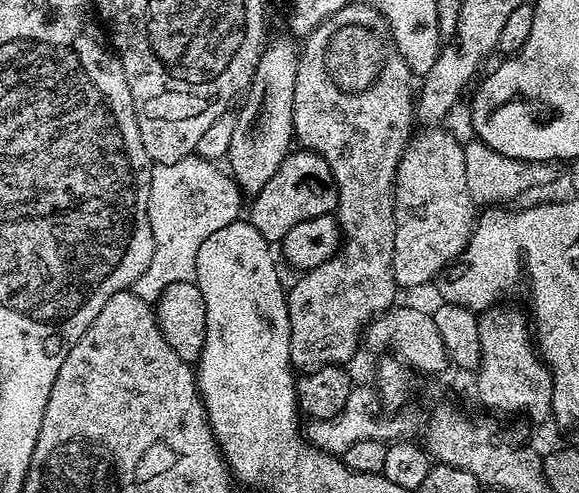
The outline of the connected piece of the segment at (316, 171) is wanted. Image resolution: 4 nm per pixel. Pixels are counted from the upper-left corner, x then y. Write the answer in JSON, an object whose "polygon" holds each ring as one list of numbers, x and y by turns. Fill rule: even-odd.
{"polygon":[[295,149,281,161,277,173,265,181,265,189,254,196,249,203,251,215,249,221,269,241,281,241,287,231,295,231,301,221,309,217,321,217,332,214,339,206,339,193,328,186,335,178,326,159,310,149],[311,182,313,182,311,184],[327,187,328,191,327,191]]}

